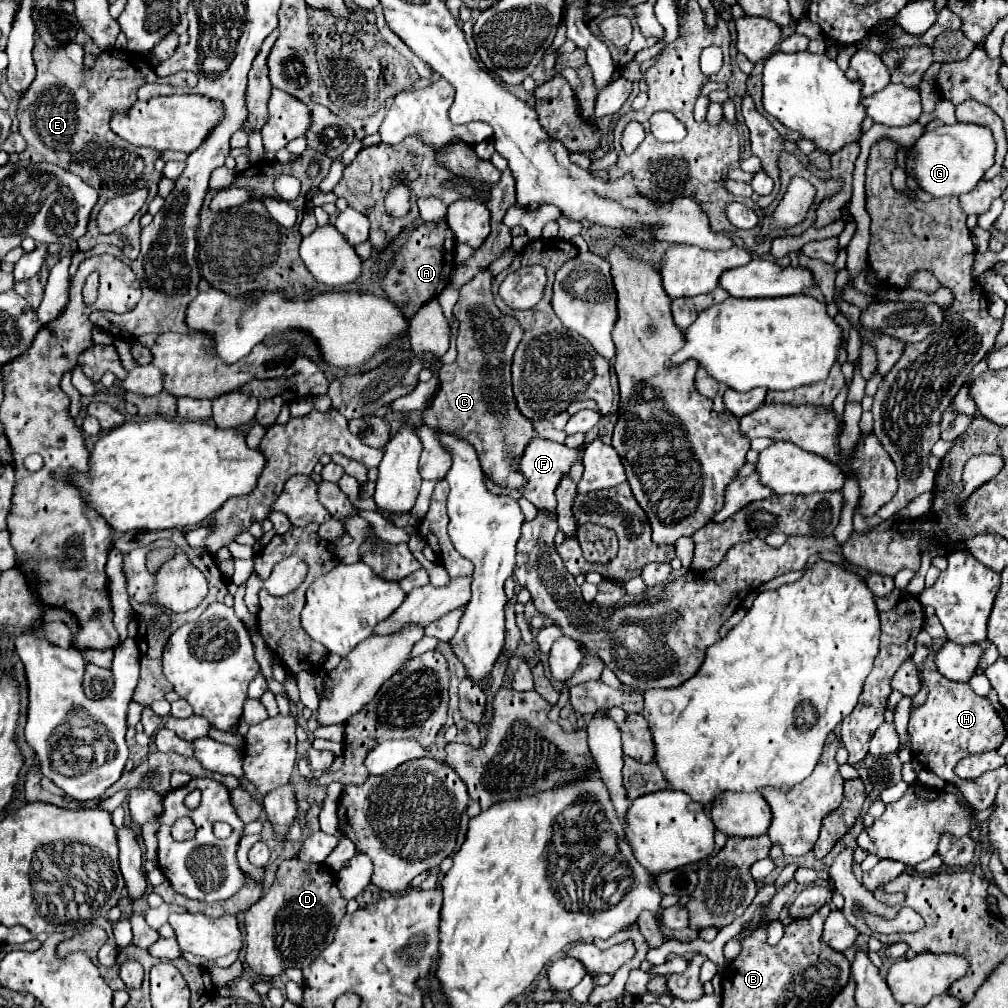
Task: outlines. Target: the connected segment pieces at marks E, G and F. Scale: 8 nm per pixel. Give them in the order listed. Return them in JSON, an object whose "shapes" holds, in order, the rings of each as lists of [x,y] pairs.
{"shapes":[[[[36,40],[34,46],[34,64],[36,78],[30,88],[20,96],[20,102],[28,102],[28,106],[18,112],[20,134],[26,140],[26,150],[18,154],[10,154],[12,162],[28,160],[28,162],[52,162],[62,166],[64,170],[80,176],[86,184],[98,190],[98,204],[92,210],[94,218],[88,222],[88,232],[78,240],[78,250],[90,250],[96,244],[114,244],[126,252],[130,260],[140,253],[140,216],[138,214],[124,230],[122,242],[120,234],[104,236],[96,228],[96,214],[106,204],[106,200],[134,192],[138,188],[146,188],[148,196],[156,196],[160,172],[154,170],[154,162],[160,158],[160,152],[152,148],[136,148],[124,140],[120,140],[108,128],[108,116],[116,108],[130,108],[136,102],[136,92],[142,84],[158,82],[168,86],[190,86],[194,72],[178,72],[166,78],[156,76],[154,68],[148,64],[148,58],[130,54],[128,50],[106,50],[100,54],[92,68],[84,66],[86,52],[78,44],[70,44],[64,48],[48,48],[42,40]]],[[[956,124],[942,126],[932,132],[924,132],[912,152],[906,158],[906,174],[916,180],[916,184],[934,198],[942,196],[962,196],[970,192],[984,176],[984,172],[994,164],[994,140],[988,128],[976,124]]],[[[532,438],[528,442],[528,446],[524,448],[524,454],[520,458],[520,474],[524,476],[526,484],[522,488],[504,488],[500,484],[496,484],[490,476],[484,476],[484,484],[490,492],[494,492],[496,496],[510,496],[514,500],[520,500],[520,498],[526,498],[530,500],[540,512],[548,512],[548,514],[554,514],[556,512],[556,496],[554,496],[554,490],[560,482],[560,478],[570,470],[572,462],[576,458],[582,458],[582,452],[578,448],[568,448],[564,444],[556,444],[552,440],[544,440],[544,438]]]]}

